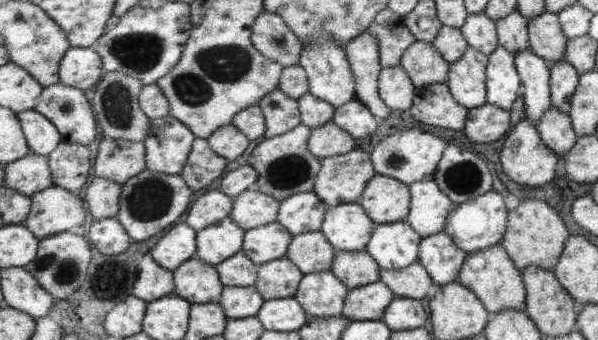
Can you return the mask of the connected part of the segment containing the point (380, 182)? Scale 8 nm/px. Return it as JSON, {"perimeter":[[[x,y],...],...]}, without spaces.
{"perimeter":[[[377,173],[369,181],[359,203],[377,224],[405,220],[412,205],[410,185]]]}

